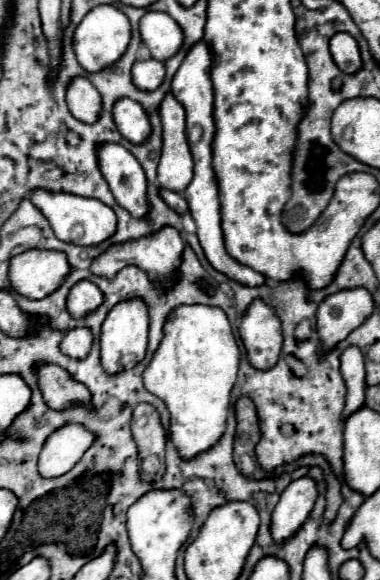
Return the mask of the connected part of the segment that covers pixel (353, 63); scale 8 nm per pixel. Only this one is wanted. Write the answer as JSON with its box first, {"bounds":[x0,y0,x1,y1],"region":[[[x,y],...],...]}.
{"bounds":[330,33,362,75],"region":[[[336,33],[330,41],[332,59],[338,61],[340,71],[354,75],[362,69],[362,57],[358,51],[358,43],[350,33]]]}

